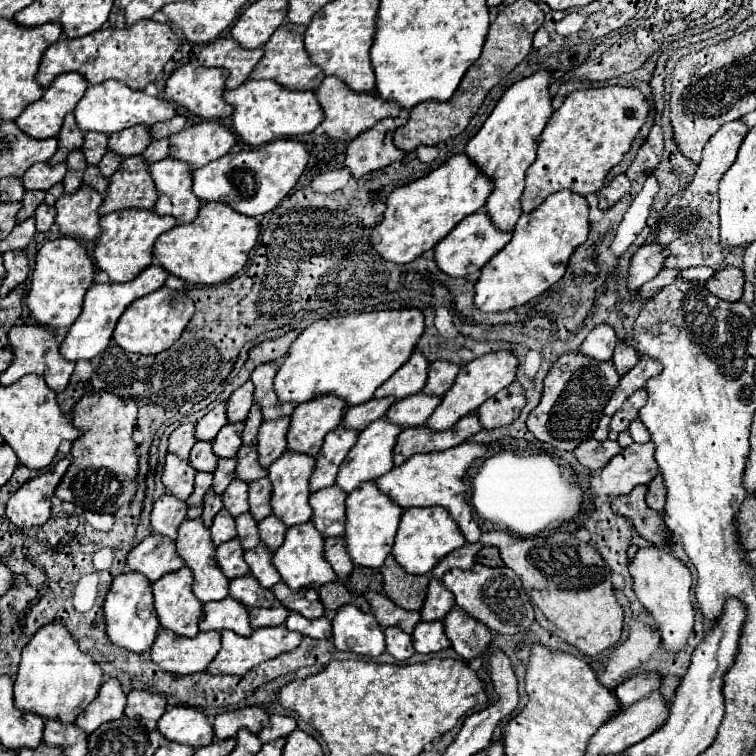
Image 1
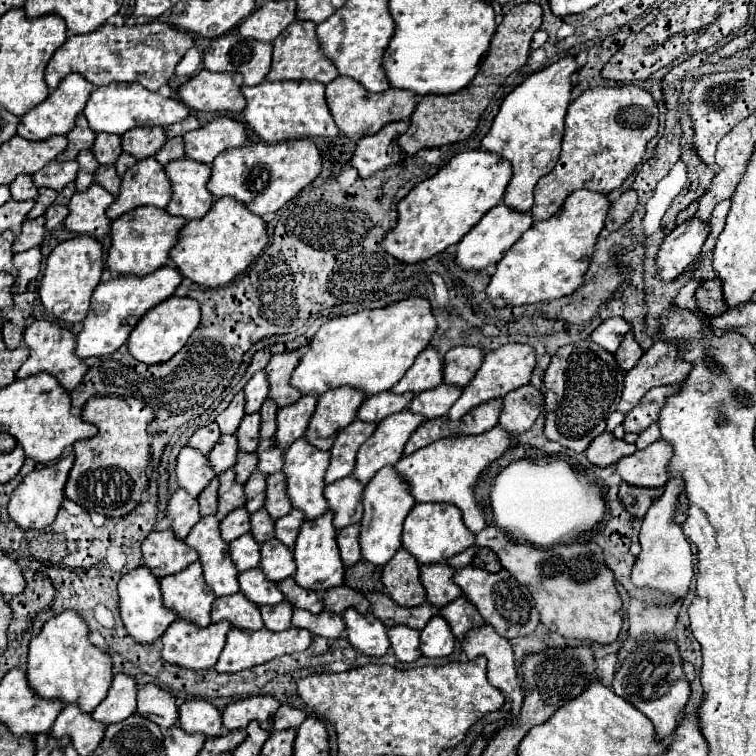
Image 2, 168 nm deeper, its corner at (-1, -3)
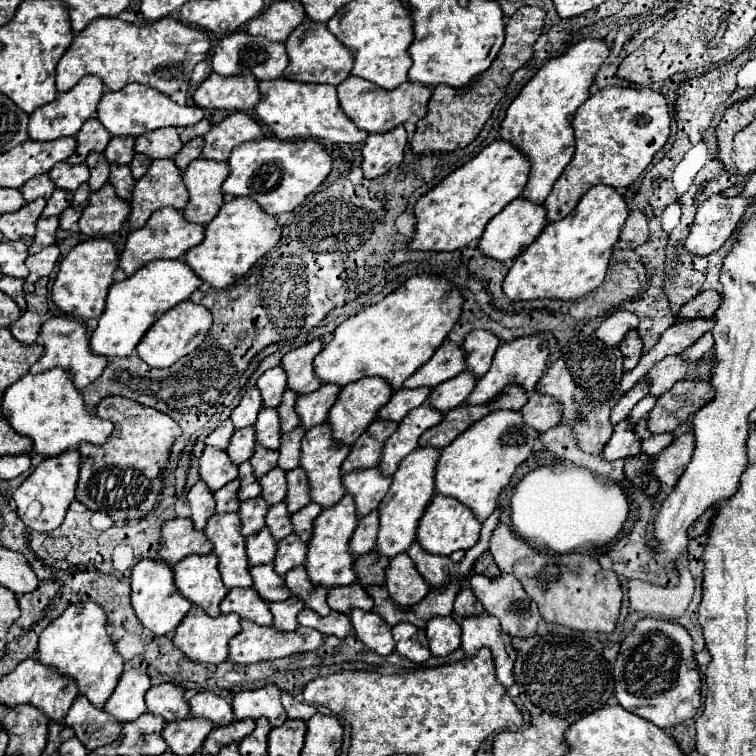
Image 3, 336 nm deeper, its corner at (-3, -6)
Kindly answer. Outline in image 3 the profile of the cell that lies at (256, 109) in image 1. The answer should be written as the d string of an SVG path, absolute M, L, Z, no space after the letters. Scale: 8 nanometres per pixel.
M287 78L265 80L259 84L261 100L255 106L257 118L269 126L277 138L293 140L293 138L321 138L337 144L355 144L365 142L369 132L357 128L353 120L345 116L339 106L337 90L329 84L303 84L291 82Z

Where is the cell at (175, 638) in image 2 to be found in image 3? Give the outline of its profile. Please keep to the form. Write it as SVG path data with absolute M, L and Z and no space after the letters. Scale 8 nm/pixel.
M193 606L185 620L177 626L173 642L191 660L219 664L227 660L229 640L241 632L239 622L241 618L237 614L211 618L199 606Z

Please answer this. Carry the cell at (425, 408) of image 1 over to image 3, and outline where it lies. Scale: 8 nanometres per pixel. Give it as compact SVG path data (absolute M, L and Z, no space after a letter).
M465 370L459 376L455 376L455 378L433 388L433 392L429 396L431 406L441 410L441 412L449 412L449 410L461 406L469 398L475 384L477 384L477 378L473 376L473 372Z

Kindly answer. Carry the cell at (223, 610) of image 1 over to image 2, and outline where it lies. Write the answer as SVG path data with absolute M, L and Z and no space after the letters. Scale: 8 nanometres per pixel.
M235 593L231 597L221 597L213 601L211 609L211 623L227 619L233 627L243 631L257 631L263 629L263 619L259 607L243 597L243 593Z

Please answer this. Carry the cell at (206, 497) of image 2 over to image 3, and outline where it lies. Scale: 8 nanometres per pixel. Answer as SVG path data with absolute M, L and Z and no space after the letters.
M233 480L229 482L225 488L217 490L215 492L215 500L217 500L217 512L237 512L239 510L239 496L237 496L237 490L239 490L239 482Z

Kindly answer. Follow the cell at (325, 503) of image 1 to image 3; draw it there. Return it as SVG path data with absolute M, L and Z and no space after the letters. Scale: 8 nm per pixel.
M361 468L343 476L347 492L353 492L359 516L375 510L385 498L393 478L379 472L379 468Z

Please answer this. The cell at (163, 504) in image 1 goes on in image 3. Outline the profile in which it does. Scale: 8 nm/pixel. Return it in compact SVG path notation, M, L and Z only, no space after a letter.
M199 480L187 494L187 502L191 504L191 518L197 530L203 530L207 526L207 520L215 514L215 498L209 486Z

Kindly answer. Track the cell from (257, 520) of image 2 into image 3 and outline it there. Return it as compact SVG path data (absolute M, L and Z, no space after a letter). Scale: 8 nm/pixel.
M279 502L273 504L267 512L267 528L273 532L273 536L277 540L283 540L285 536L289 536L293 532L293 524L291 524L291 516L287 512L287 504Z

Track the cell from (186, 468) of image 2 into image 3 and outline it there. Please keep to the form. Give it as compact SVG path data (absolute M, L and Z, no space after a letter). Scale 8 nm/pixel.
M207 446L199 460L199 474L211 490L219 490L239 476L239 466L231 462L225 450Z

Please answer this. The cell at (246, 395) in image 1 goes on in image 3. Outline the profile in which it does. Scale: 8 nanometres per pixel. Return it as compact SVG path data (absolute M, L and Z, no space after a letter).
M283 366L269 368L269 370L257 380L257 386L259 386L261 396L263 396L263 406L265 406L265 408L277 408L277 406L281 404L283 392L285 392L285 388L287 388L287 376L285 376Z

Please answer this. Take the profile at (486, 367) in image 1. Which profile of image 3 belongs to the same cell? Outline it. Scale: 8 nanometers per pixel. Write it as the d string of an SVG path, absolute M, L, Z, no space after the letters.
M531 334L501 344L495 352L489 372L483 378L479 378L475 390L467 398L467 404L485 404L491 398L495 398L507 384L521 384L529 394L533 394L535 384L541 380L543 370L547 368L547 358L549 358L549 344L541 334Z

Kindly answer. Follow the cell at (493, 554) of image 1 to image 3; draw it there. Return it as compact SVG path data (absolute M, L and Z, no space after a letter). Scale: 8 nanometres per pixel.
M485 552L485 554L481 554L481 556L477 558L477 562L473 564L473 572L475 572L475 574L485 574L485 576L491 576L491 578L501 574L499 568L497 568L497 564L493 562L491 552Z

